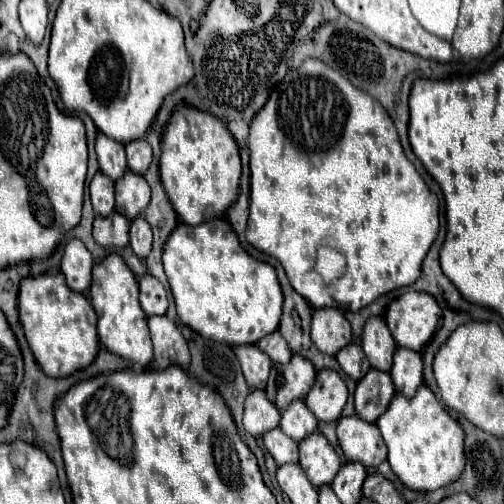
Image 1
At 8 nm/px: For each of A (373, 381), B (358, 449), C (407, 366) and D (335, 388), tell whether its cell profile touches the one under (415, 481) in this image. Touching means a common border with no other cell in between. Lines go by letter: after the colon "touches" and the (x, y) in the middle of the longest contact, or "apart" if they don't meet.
A: touches (386, 408)
B: touches (383, 440)
C: touches (413, 395)
D: apart

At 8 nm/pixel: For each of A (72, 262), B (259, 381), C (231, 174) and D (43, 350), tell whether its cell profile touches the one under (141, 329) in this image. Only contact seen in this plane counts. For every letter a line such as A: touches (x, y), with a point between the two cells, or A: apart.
A: touches (91, 277)
B: apart
C: apart
D: touches (96, 317)

